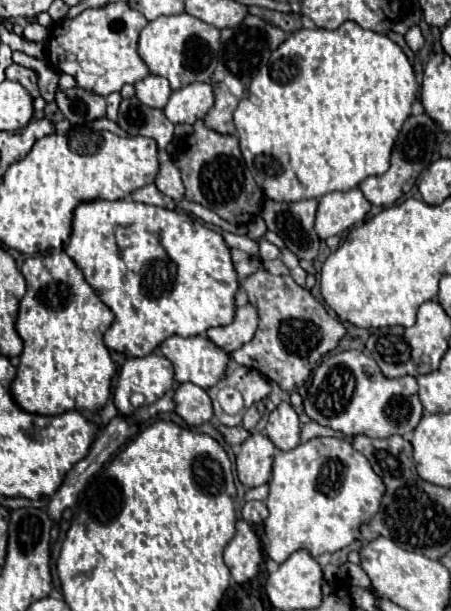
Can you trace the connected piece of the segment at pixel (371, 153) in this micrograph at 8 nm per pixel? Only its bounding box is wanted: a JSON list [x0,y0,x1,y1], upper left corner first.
[233,22,417,202]

